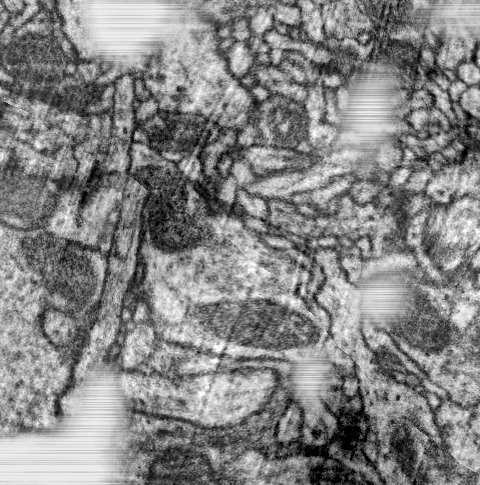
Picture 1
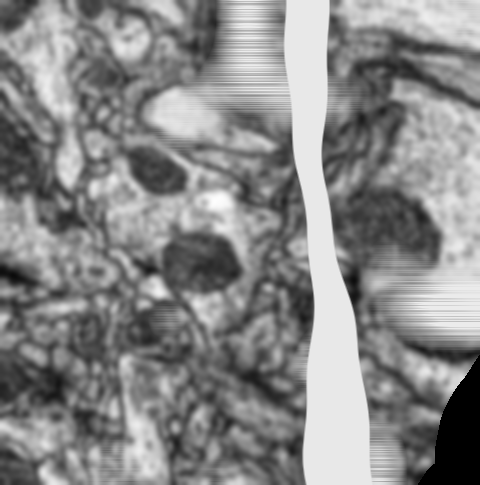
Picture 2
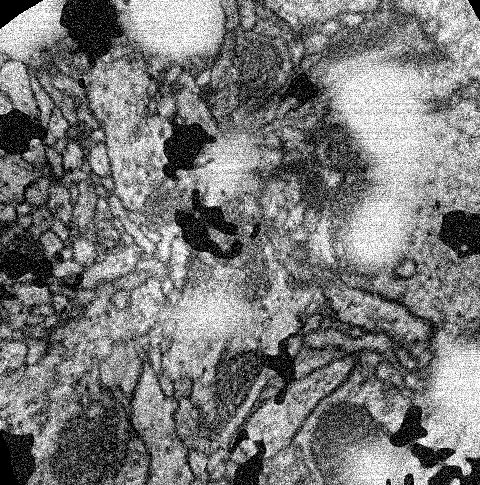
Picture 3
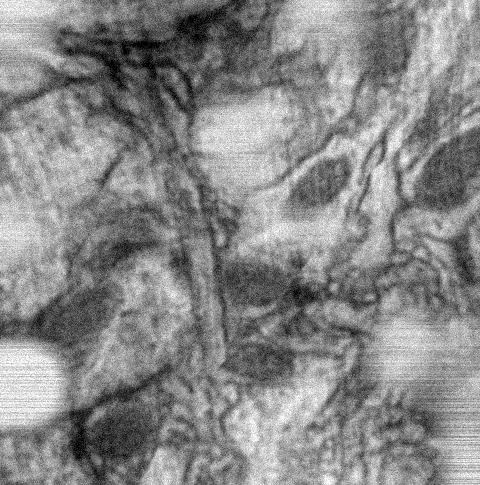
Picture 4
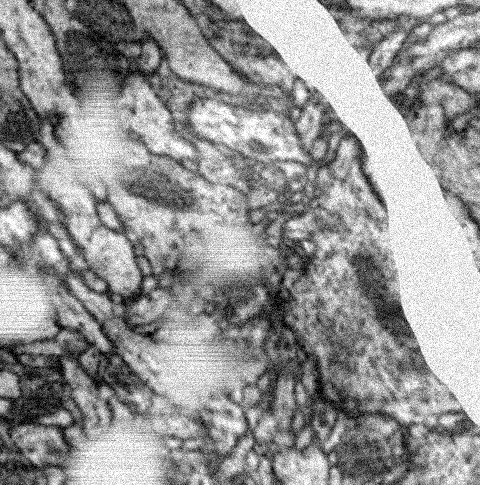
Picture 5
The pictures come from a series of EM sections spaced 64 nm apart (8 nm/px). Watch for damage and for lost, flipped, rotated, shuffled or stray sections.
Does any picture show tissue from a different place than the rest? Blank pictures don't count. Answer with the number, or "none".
none

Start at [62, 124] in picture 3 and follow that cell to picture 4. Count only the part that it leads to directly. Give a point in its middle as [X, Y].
[352, 477]

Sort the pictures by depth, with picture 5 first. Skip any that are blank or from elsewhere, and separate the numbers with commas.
5, 4, 1, 3, 2

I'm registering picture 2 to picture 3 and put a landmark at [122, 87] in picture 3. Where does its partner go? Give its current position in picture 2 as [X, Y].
[149, 459]

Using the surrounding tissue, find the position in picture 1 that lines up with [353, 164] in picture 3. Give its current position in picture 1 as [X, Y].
[39, 219]

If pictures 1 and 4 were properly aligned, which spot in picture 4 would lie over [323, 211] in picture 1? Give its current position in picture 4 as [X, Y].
[398, 292]

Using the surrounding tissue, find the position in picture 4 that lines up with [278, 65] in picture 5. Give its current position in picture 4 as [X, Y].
[192, 51]

